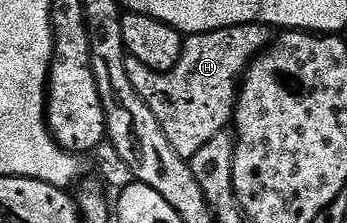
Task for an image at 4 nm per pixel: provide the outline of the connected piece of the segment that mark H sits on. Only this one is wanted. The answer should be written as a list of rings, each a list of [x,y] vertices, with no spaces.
[[[256,22],[222,28],[205,34],[190,34],[185,37],[178,64],[170,68],[170,72],[159,74],[146,68],[146,64],[128,58],[126,76],[130,76],[130,84],[134,84],[138,96],[146,100],[146,108],[154,112],[154,120],[158,120],[162,132],[166,132],[166,140],[170,140],[170,148],[174,148],[178,156],[191,160],[194,152],[199,152],[209,140],[214,140],[214,136],[223,134],[229,129],[236,113],[236,95],[240,93],[244,71],[252,63],[252,59],[273,41],[273,38],[273,31],[269,27],[260,26]]]

